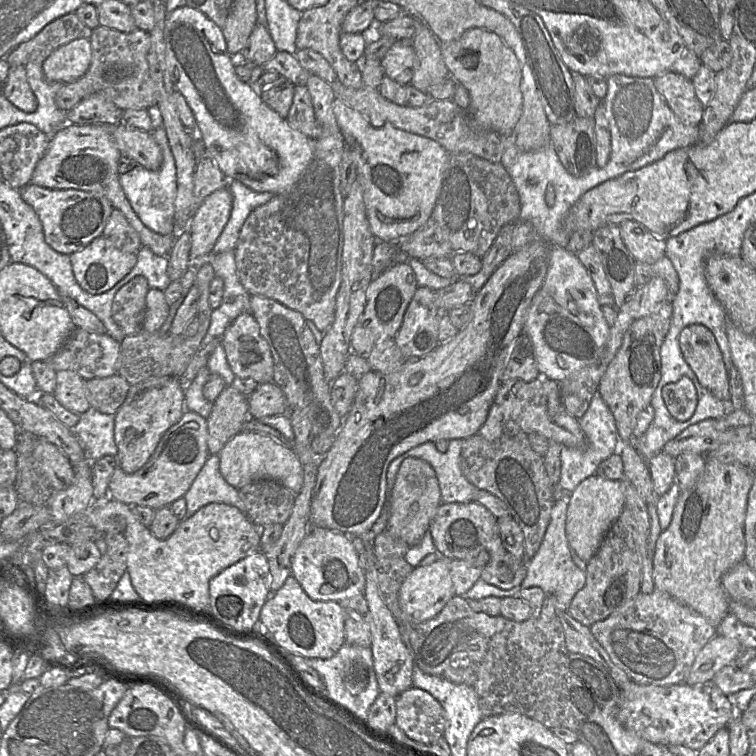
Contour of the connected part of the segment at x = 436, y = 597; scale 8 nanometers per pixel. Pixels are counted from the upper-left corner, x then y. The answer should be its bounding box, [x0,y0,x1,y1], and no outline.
[399,557,455,622]

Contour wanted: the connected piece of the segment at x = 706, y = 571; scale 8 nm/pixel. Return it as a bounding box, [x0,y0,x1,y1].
[653,458,754,628]

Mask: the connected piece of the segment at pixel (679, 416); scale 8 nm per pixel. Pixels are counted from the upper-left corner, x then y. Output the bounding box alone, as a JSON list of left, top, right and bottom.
[662,377,698,421]

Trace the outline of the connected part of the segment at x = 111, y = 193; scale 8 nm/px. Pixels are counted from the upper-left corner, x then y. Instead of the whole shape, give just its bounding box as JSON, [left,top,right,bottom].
[30,122,175,257]

